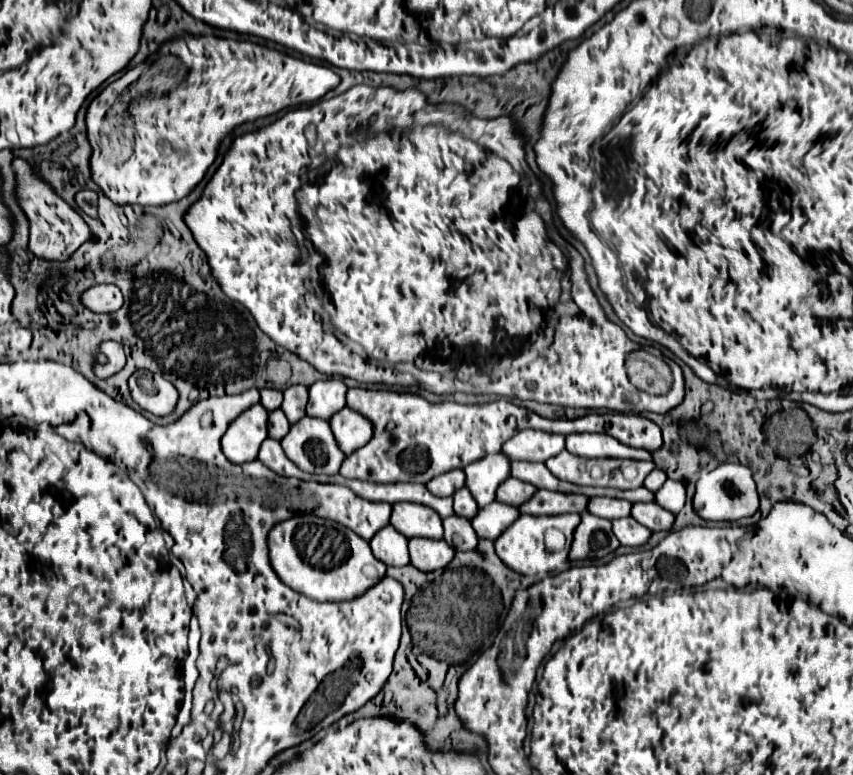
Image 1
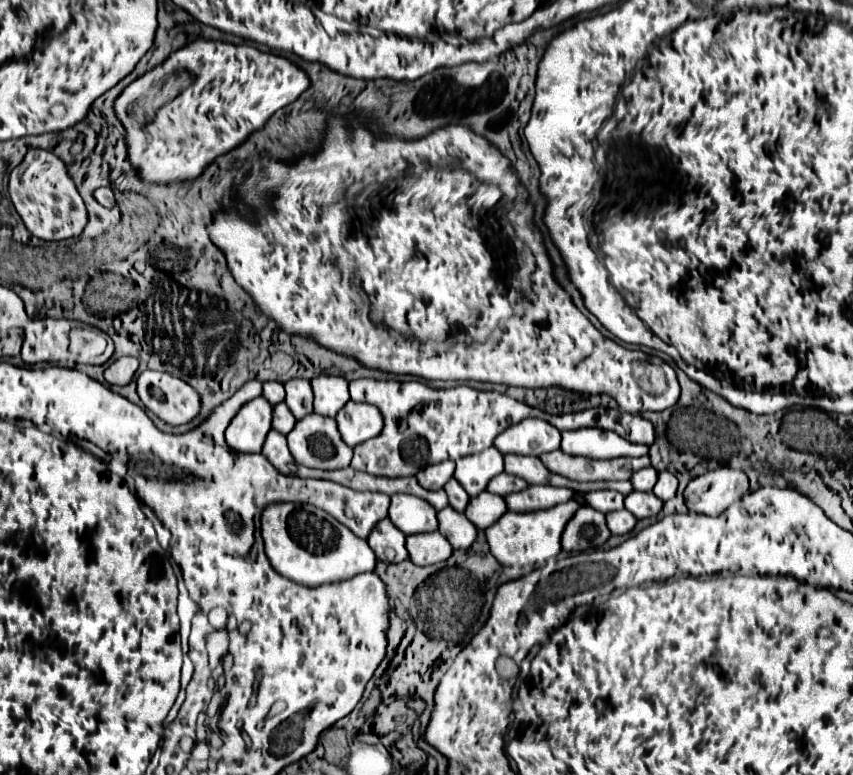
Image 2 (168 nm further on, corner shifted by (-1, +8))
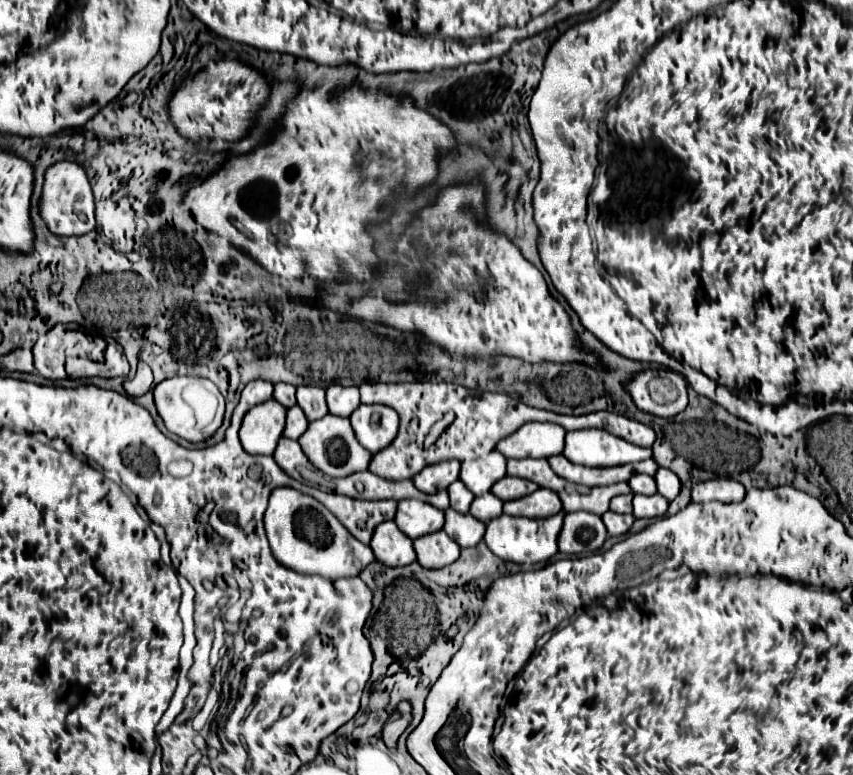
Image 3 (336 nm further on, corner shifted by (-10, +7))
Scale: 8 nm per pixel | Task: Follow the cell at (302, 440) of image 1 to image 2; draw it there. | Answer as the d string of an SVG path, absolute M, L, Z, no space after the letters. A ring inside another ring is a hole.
M310 413L304 419L300 419L286 437L288 437L288 449L290 449L292 457L296 459L296 463L300 463L300 465L314 467L314 469L344 469L350 465L352 451L342 441L342 437L336 429L336 421L332 417Z

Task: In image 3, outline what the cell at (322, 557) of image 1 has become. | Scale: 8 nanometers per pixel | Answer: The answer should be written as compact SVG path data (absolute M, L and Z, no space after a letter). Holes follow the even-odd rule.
M277 488L271 492L269 496L269 508L265 512L265 532L269 538L269 546L273 556L277 558L277 562L281 562L283 566L295 570L295 572L309 572L309 574L319 574L325 578L349 578L349 576L357 576L367 564L371 564L375 560L373 550L359 542L357 538L353 538L347 528L321 504L317 502L313 496L301 494L295 488Z

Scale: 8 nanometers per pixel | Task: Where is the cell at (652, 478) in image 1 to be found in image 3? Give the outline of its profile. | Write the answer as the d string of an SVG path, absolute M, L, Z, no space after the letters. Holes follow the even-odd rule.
M637 474L629 478L629 486L633 490L633 494L655 494L657 486L653 476L645 476L645 474Z

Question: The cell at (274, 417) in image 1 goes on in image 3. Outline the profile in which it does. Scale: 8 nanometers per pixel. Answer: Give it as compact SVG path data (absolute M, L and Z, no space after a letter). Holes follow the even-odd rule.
M293 406L287 410L287 426L285 426L285 436L291 440L299 440L299 436L307 430L309 422L305 418L305 414L301 412L299 406Z

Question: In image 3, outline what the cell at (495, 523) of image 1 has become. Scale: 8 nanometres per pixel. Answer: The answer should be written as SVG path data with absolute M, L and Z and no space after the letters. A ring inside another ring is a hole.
M487 492L483 496L477 496L471 502L471 514L481 522L489 522L503 514L503 502L497 496L493 496L491 492Z

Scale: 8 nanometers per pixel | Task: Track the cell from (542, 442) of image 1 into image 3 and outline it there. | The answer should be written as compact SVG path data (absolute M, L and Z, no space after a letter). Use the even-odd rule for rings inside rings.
M527 422L497 444L505 458L549 458L563 452L565 428L553 422Z

